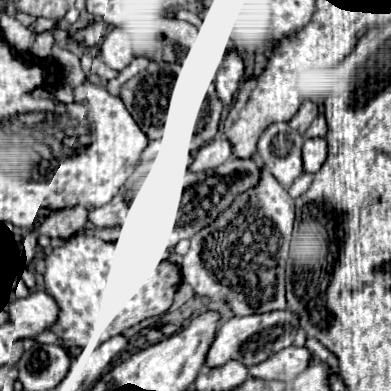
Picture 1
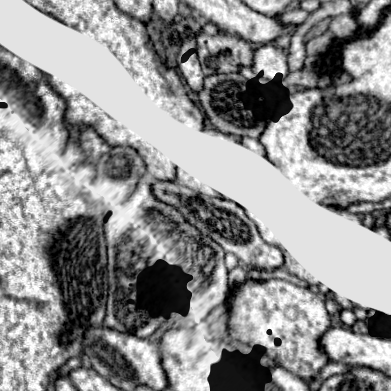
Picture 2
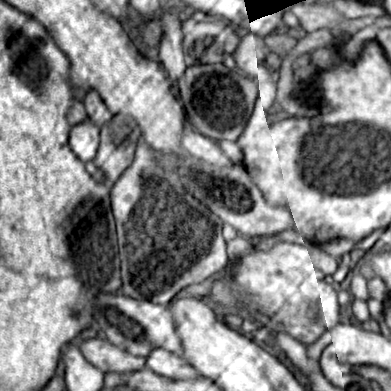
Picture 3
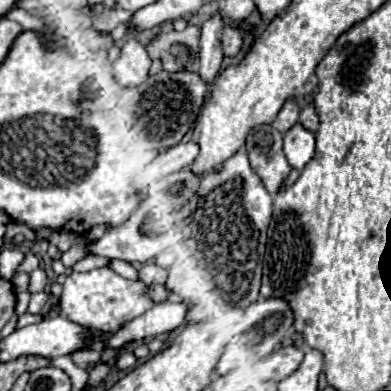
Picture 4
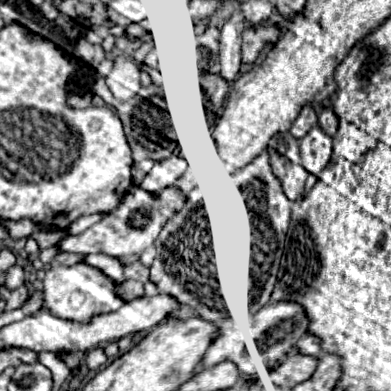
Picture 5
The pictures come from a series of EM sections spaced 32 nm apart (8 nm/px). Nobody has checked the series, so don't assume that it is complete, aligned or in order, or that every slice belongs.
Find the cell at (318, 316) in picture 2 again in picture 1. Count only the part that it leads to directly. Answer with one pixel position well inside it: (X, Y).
(90, 285)

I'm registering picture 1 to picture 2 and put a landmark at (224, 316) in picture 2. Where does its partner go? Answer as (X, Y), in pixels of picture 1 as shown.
(176, 293)

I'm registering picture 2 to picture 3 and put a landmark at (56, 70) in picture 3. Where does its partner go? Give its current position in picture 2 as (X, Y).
(48, 113)

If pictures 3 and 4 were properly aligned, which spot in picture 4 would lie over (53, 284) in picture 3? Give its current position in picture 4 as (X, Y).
(330, 292)

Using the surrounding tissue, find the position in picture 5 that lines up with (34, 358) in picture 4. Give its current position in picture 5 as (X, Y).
(18, 353)

